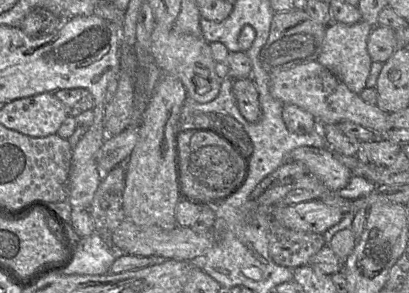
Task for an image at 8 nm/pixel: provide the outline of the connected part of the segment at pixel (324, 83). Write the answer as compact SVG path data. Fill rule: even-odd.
M317 61L270 75L270 93L274 98L282 104L292 104L306 110L322 125L349 121L369 128L378 135L383 135L392 128L389 113L364 102L359 94L352 92L336 74Z

